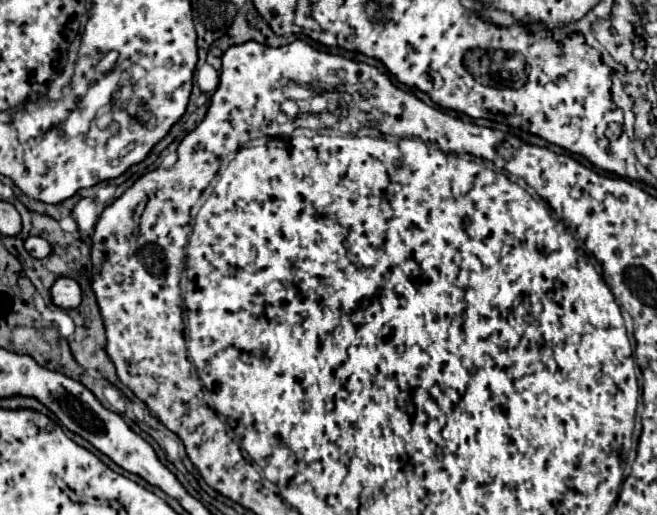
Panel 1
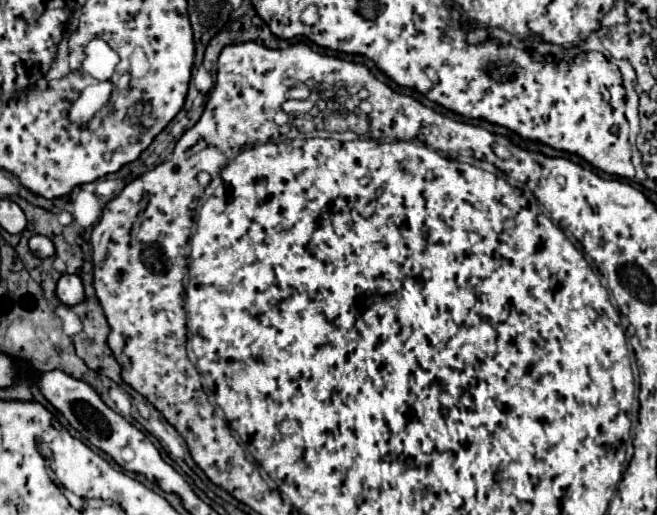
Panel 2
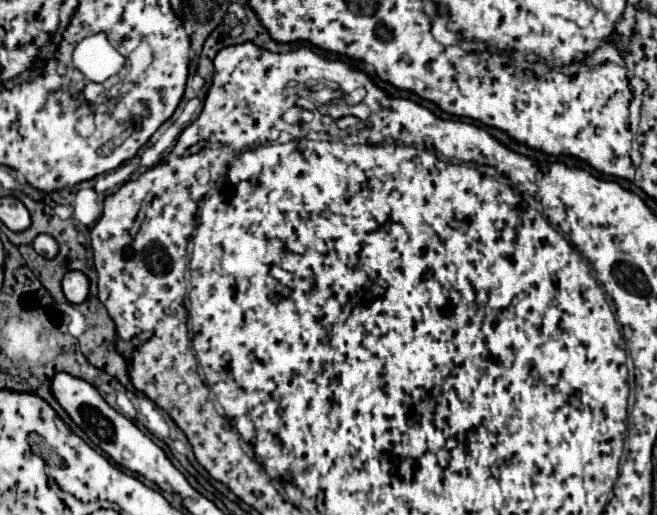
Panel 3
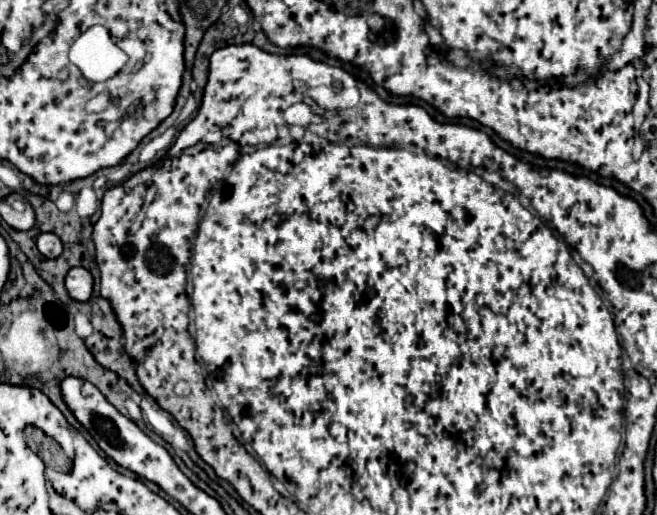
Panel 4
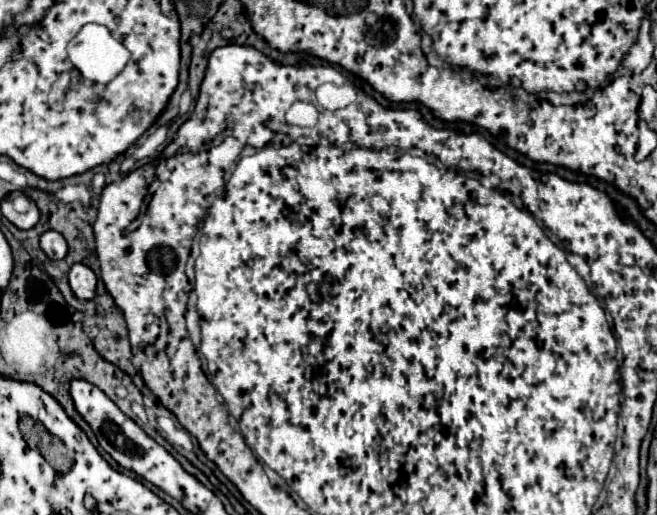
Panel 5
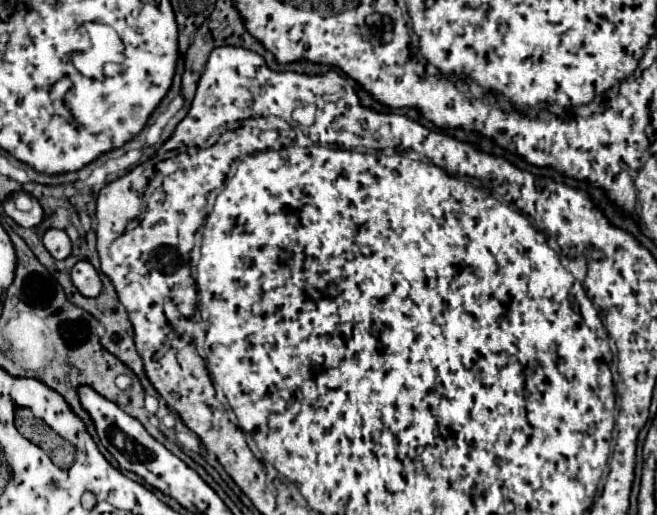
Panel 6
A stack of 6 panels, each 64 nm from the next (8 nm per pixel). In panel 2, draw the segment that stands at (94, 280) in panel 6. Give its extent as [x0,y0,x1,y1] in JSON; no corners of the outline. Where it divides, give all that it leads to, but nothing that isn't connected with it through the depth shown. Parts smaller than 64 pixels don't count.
[56,274,84,306]

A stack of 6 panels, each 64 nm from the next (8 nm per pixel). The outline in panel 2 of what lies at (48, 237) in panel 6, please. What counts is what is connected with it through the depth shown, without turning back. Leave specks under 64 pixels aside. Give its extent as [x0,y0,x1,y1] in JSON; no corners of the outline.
[28,236,54,258]

